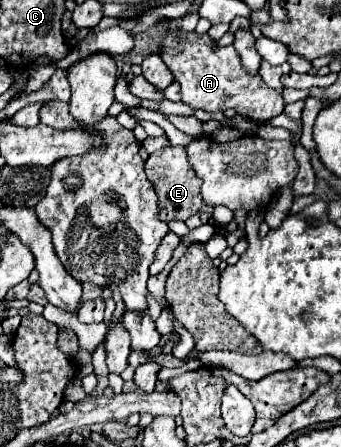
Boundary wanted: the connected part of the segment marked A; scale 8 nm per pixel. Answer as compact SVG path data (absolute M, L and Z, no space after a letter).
M170 31L162 47L160 55L182 87L182 101L192 109L222 113L232 107L240 115L256 121L268 121L284 111L282 95L276 89L270 89L260 75L250 75L240 67L234 45L214 51L214 41L208 35L198 35L196 31L186 35L182 31Z

